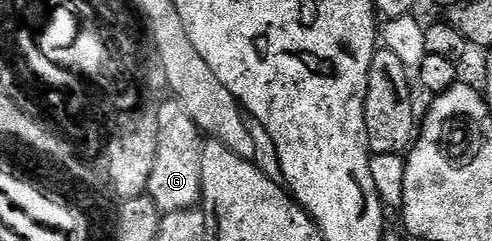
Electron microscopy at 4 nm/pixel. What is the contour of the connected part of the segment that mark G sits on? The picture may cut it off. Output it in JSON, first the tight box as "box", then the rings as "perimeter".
{"box":[148,98,202,213],"perimeter":[[[166,98],[166,103],[156,104],[155,110],[159,121],[159,149],[155,153],[155,167],[151,169],[148,196],[162,213],[170,211],[188,211],[201,203],[201,144],[202,132],[198,131],[195,121],[183,109],[183,105],[175,99]]]}

